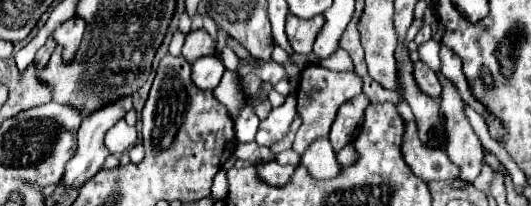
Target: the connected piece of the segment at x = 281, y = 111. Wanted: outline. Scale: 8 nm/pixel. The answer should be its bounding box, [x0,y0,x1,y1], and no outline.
[256,94,296,147]

